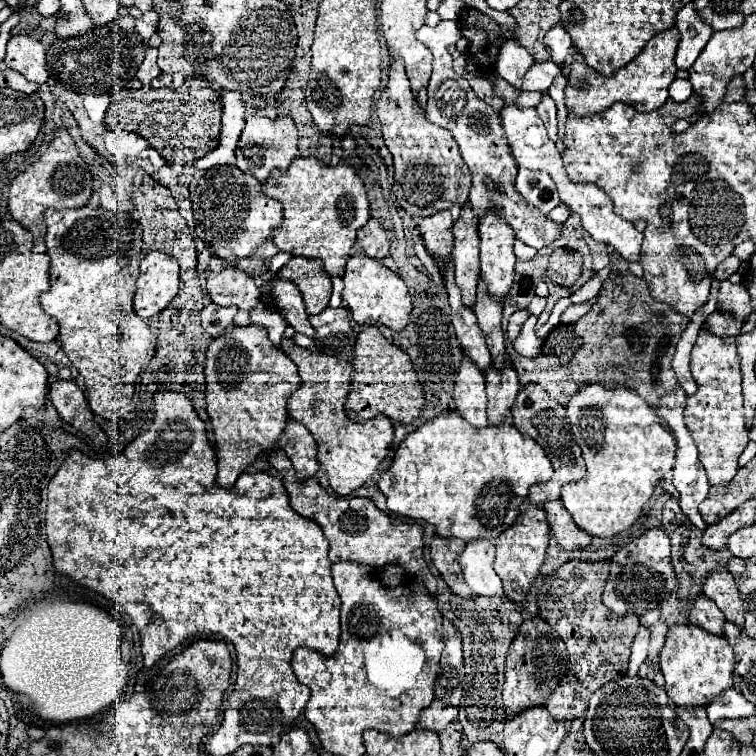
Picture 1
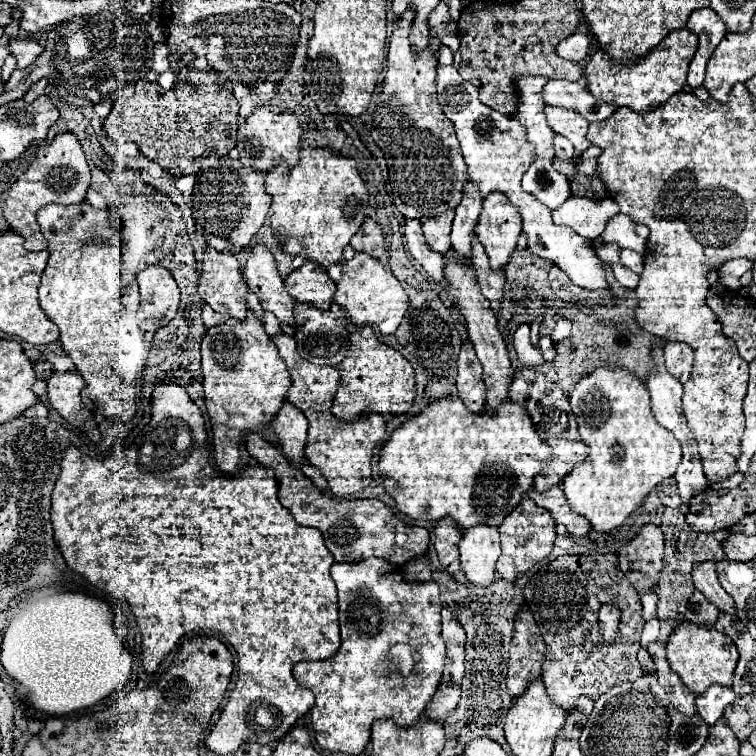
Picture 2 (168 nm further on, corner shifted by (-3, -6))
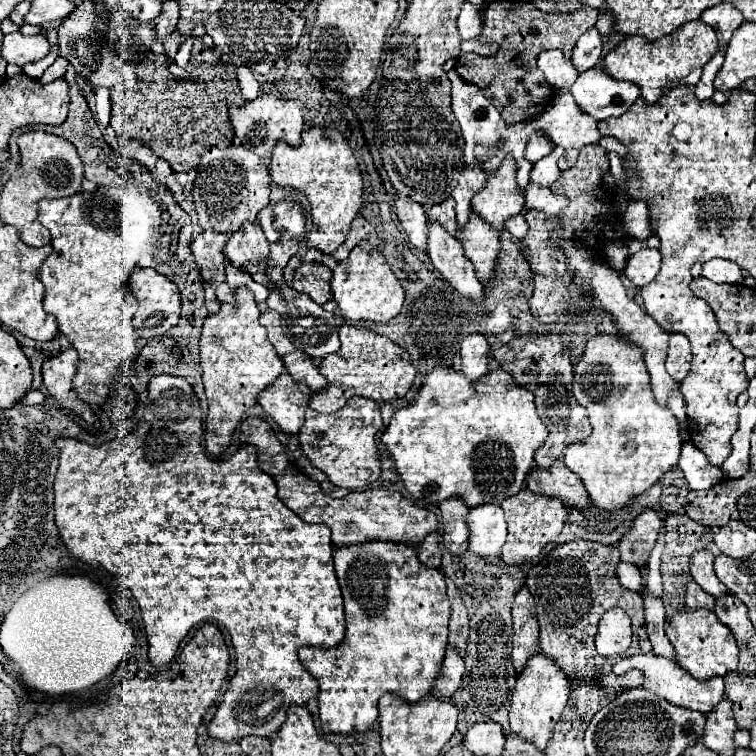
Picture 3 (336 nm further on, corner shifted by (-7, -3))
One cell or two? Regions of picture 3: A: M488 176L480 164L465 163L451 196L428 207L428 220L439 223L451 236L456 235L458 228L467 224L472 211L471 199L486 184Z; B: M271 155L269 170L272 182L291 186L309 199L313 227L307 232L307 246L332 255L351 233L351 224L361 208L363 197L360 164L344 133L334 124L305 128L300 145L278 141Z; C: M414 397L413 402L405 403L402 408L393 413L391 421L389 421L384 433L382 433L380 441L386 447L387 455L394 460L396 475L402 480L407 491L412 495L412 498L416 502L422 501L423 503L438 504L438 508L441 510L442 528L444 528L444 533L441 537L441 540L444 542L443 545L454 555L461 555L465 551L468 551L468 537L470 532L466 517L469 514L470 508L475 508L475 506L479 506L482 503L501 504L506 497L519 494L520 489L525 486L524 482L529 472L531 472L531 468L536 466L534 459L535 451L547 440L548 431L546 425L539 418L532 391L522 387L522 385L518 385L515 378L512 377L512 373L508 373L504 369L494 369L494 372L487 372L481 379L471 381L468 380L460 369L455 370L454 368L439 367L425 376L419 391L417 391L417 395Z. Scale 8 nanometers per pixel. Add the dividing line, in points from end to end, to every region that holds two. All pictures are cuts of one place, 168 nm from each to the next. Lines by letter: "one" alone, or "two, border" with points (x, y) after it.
A: two, border (450, 197), (455, 202), (455, 219), (458, 227)
B: one
C: two, border (438, 504), (451, 495), (457, 495), (470, 507)

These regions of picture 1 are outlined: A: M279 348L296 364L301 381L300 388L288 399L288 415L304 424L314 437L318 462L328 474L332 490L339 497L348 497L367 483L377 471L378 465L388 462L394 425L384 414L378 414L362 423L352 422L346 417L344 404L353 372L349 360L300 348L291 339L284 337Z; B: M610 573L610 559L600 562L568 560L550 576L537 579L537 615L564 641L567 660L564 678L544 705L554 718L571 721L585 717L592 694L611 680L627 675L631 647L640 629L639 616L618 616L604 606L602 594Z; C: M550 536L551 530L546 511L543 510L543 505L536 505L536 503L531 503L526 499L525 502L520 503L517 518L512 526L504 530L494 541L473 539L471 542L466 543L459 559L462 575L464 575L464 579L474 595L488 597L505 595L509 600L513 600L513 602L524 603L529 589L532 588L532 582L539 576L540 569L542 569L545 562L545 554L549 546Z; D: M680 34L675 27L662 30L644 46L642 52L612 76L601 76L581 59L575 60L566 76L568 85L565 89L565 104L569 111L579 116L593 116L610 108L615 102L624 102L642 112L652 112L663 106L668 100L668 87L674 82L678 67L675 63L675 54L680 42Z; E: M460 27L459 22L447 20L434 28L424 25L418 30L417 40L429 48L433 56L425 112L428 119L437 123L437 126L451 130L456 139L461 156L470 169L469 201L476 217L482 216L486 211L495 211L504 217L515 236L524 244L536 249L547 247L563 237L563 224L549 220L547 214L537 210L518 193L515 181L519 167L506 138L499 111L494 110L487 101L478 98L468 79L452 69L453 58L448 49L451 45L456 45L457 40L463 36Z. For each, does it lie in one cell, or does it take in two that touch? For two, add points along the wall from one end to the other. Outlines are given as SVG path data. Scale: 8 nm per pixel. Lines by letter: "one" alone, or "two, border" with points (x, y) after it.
A: one
B: one
C: two, border (493, 541), (494, 559), (492, 567), (501, 582), (503, 594)
D: one
E: one

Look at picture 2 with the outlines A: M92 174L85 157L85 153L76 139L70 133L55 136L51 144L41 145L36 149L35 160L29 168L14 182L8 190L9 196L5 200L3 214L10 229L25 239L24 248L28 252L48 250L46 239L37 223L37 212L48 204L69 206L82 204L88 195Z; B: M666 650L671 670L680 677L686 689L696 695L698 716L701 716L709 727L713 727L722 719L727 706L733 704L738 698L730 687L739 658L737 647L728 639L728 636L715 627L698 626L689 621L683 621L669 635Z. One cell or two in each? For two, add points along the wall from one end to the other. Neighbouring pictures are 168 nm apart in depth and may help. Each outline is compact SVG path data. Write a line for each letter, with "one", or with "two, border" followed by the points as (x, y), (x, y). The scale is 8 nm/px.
A: one
B: two, border (729, 687), (713, 683), (703, 693), (696, 696)

